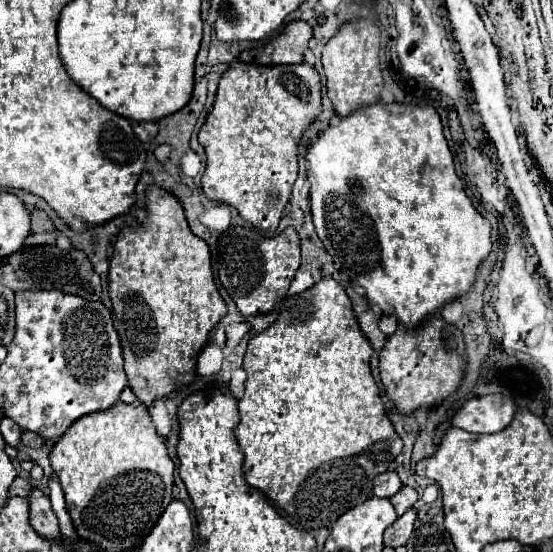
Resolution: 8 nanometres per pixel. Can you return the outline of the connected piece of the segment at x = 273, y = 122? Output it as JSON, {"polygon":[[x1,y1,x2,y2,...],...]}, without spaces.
{"polygon":[[252,63,230,67,222,77,216,91,214,107,208,113,198,141,206,151,206,171,202,175,202,191,210,201,220,201,238,209,240,217,256,229,276,231,282,211,290,199,292,185,298,177,298,147,304,131,320,117,320,75,312,65,264,65,262,69]]}

